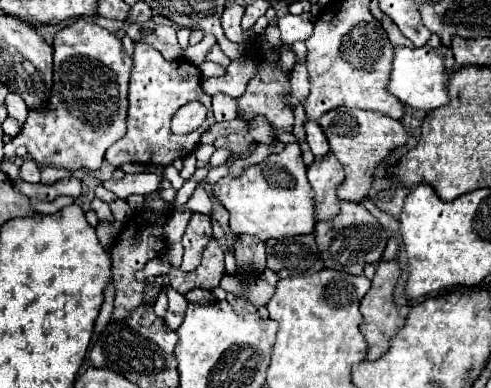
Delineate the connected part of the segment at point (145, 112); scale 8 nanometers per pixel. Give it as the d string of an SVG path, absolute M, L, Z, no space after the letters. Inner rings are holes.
M135 44L133 70L131 70L131 80L129 80L127 132L119 142L115 142L107 150L105 160L115 168L125 162L169 166L173 160L185 158L187 154L191 154L195 150L201 134L213 124L215 124L215 118L211 112L211 96L207 96L201 88L199 70L193 64L189 64L185 58L169 62L155 48L149 48L147 44ZM189 100L203 102L207 108L207 118L201 124L201 128L197 128L195 132L185 134L185 136L175 136L169 130L171 116L177 112L179 106L183 106Z

